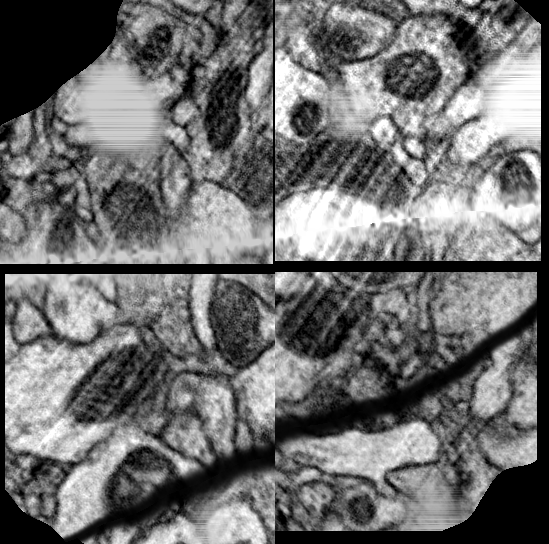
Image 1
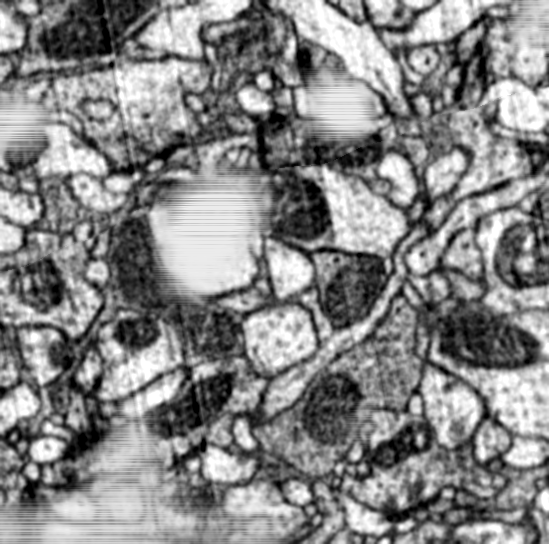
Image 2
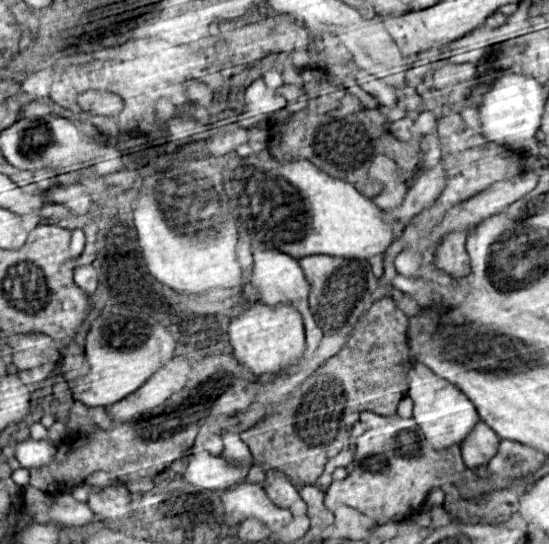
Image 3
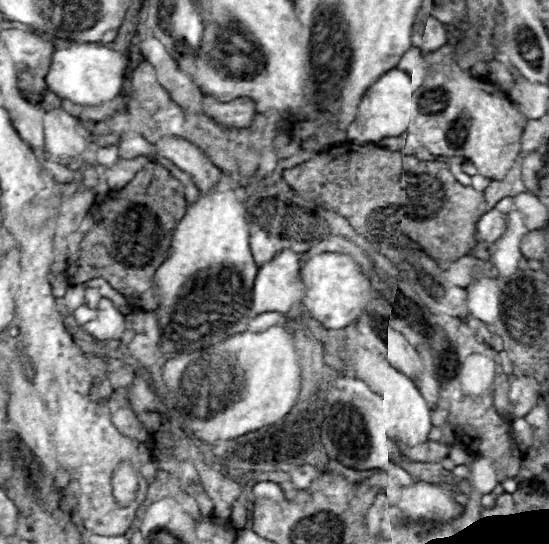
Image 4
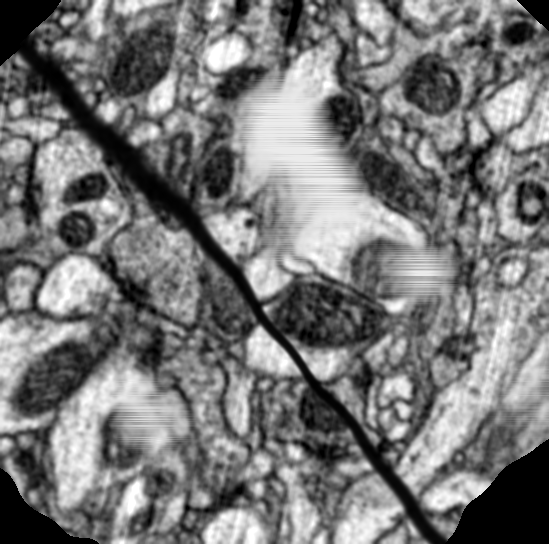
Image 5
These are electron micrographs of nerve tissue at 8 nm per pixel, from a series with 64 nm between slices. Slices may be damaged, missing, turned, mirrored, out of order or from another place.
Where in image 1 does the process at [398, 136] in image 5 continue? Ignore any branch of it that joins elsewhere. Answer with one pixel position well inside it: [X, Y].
[384, 134]

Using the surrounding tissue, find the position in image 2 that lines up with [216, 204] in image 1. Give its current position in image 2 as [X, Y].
[266, 353]

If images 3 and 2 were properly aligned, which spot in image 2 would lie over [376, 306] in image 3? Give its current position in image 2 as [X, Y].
[387, 301]

